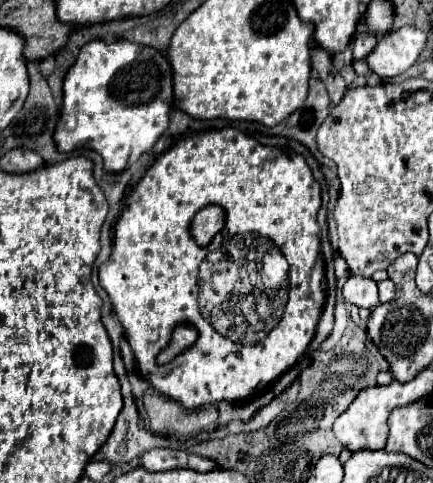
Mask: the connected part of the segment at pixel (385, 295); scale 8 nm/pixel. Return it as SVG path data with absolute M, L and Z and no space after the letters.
M384 280L384 282L378 282L378 290L380 290L380 302L388 302L394 298L396 286L394 286L394 282Z

